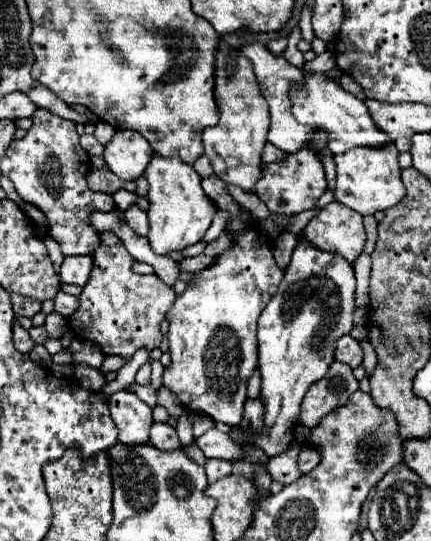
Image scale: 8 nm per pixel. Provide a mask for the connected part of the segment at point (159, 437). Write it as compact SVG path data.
M154 423L152 425L152 429L150 429L150 445L154 445L160 451L172 451L172 449L182 447L174 427L170 427L168 423Z

